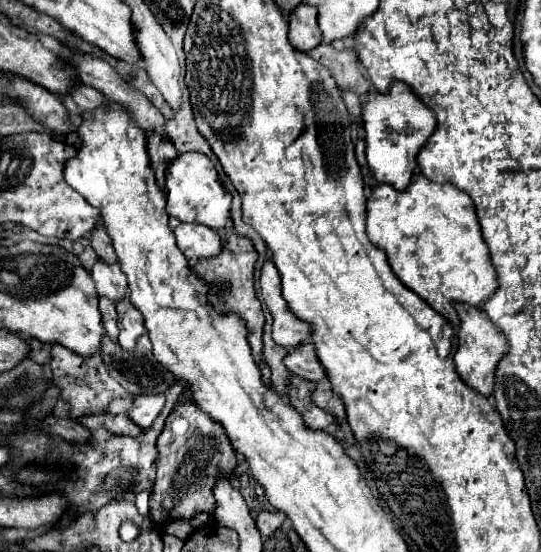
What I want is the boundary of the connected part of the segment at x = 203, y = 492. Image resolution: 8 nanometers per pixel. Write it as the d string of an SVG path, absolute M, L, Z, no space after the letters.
M193 403L177 405L163 433L159 435L159 463L157 463L157 481L151 493L151 519L165 523L165 519L191 519L197 513L211 513L215 509L215 499L211 487L219 477L219 471L233 473L237 467L235 451L219 423L209 419Z

